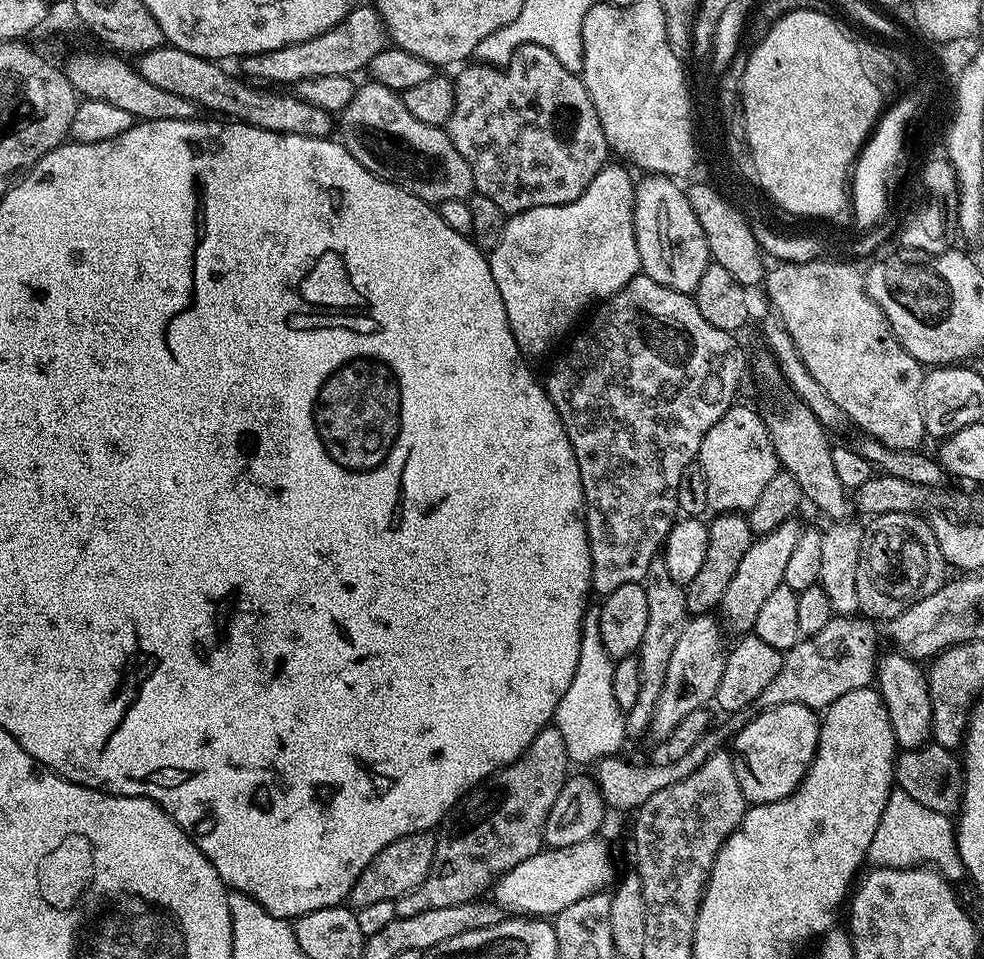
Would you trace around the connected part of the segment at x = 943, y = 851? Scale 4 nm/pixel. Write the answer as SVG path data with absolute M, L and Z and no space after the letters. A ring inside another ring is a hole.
M894 790L888 796L886 810L882 810L882 818L878 822L878 830L874 830L874 842L870 842L868 860L877 868L914 868L917 866L931 866L949 882L964 880L966 873L964 863L958 854L956 845L956 829L953 821L947 816L938 814L934 810L926 810L926 806L914 802L910 794Z

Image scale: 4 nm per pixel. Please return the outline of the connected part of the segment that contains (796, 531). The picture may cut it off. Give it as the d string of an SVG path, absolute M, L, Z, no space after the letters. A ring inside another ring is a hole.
M793 518L782 522L778 530L772 530L765 536L756 536L750 550L738 562L738 571L730 578L730 586L726 586L726 594L720 600L720 608L724 616L722 620L736 631L736 634L748 634L756 627L758 610L766 603L766 597L784 583L786 562L790 562L790 554L794 554L794 546L798 546L798 538L802 531L799 519Z

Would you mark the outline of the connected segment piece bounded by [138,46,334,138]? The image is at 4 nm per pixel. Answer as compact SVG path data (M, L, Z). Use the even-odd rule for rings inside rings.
M171 46L145 52L138 60L139 74L142 78L146 78L146 82L167 90L169 94L190 98L190 102L194 102L197 109L204 111L205 108L208 111L205 113L281 134L289 132L299 136L325 138L333 135L333 113L322 110L318 106L310 106L310 102L301 100L295 94L283 96L280 93L283 91L253 86L243 79L235 80L224 68L227 67L221 66L215 60L204 60L198 54L186 54L186 50L178 50Z

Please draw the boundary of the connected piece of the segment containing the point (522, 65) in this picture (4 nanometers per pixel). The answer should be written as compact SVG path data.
M536 43L520 46L503 68L483 62L472 62L464 67L454 76L456 101L446 131L450 142L454 142L454 150L458 150L470 166L476 192L490 198L490 202L496 203L506 214L577 200L610 160L606 134L602 134L598 110L594 110L583 79L566 70L550 50Z

